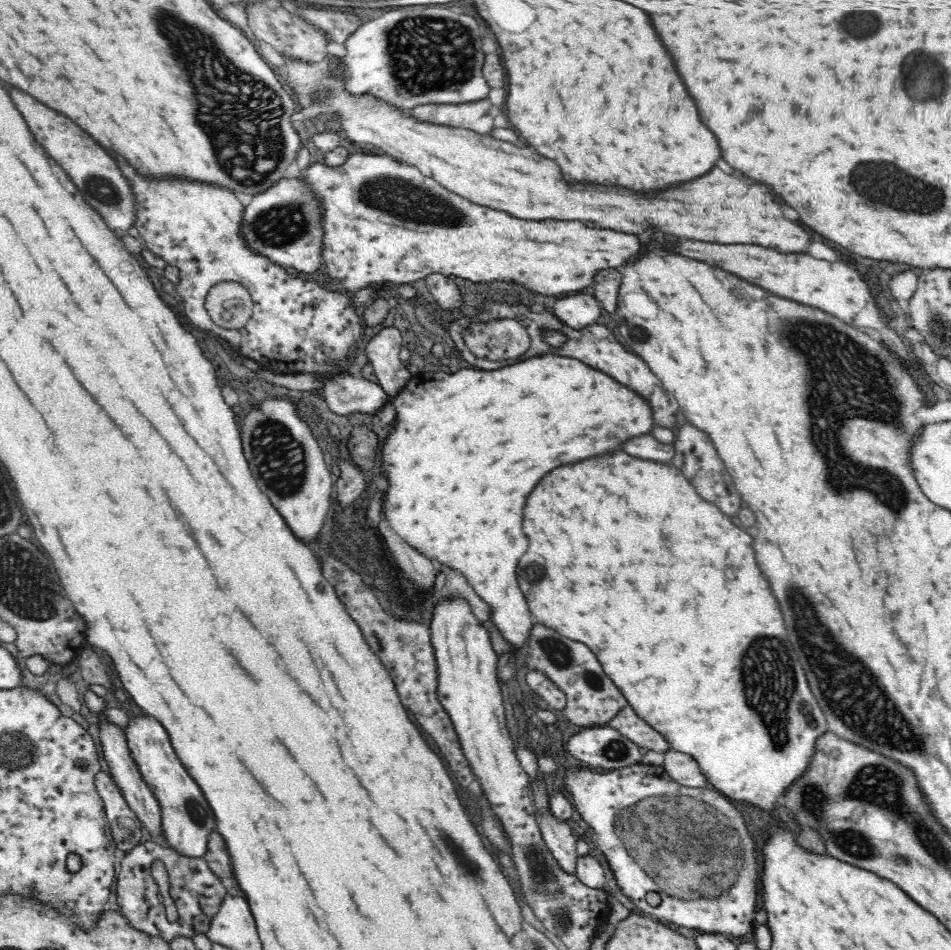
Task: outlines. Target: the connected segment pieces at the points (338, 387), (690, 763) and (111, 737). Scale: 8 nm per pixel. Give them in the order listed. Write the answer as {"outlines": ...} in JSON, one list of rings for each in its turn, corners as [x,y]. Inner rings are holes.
{"outlines":[[[[345,372],[327,377],[323,396],[332,412],[342,415],[358,410],[374,416],[388,399],[392,400],[378,383]]],[[[671,749],[663,753],[663,767],[668,777],[686,788],[710,788],[706,777],[700,773],[697,762],[687,754]]],[[[110,723],[101,724],[101,737],[104,745],[104,755],[112,771],[111,776],[121,789],[126,802],[130,808],[138,815],[140,825],[143,827],[146,838],[161,841],[163,840],[164,829],[162,829],[162,813],[157,798],[154,797],[150,788],[142,781],[142,775],[135,765],[128,747],[122,728]]]]}

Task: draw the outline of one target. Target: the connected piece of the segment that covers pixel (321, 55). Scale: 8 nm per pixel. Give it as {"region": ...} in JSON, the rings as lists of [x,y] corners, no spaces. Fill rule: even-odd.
{"region":[[[260,2],[248,6],[247,10],[250,30],[254,36],[254,41],[264,42],[287,58],[287,60],[299,60],[300,62],[324,64],[326,56],[329,54],[326,52],[324,46],[326,46],[327,38],[325,34],[316,30],[311,24],[302,21],[299,16],[288,12],[281,6],[264,6]]]}

